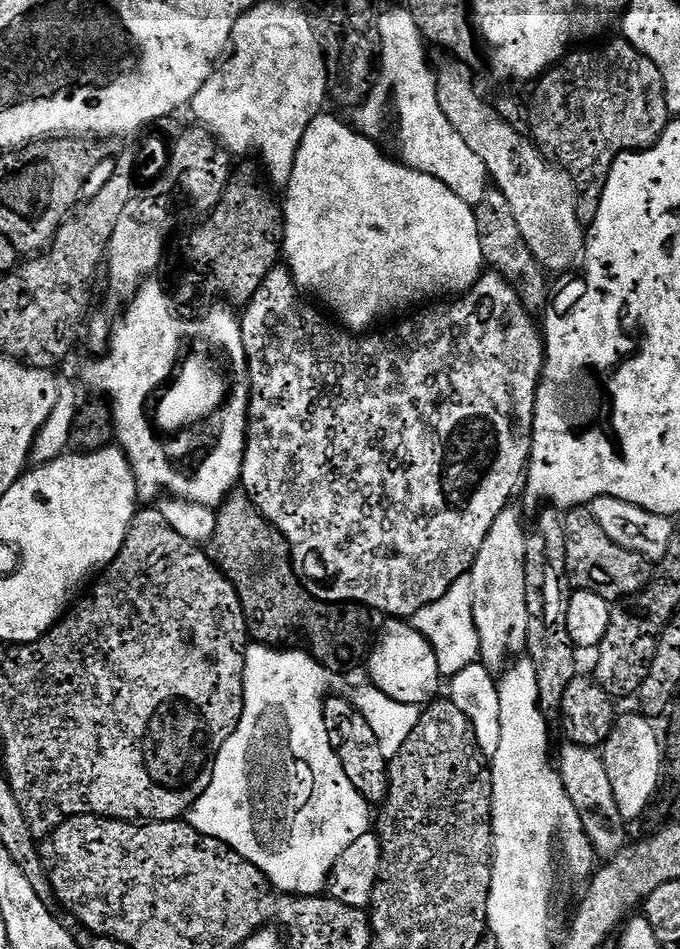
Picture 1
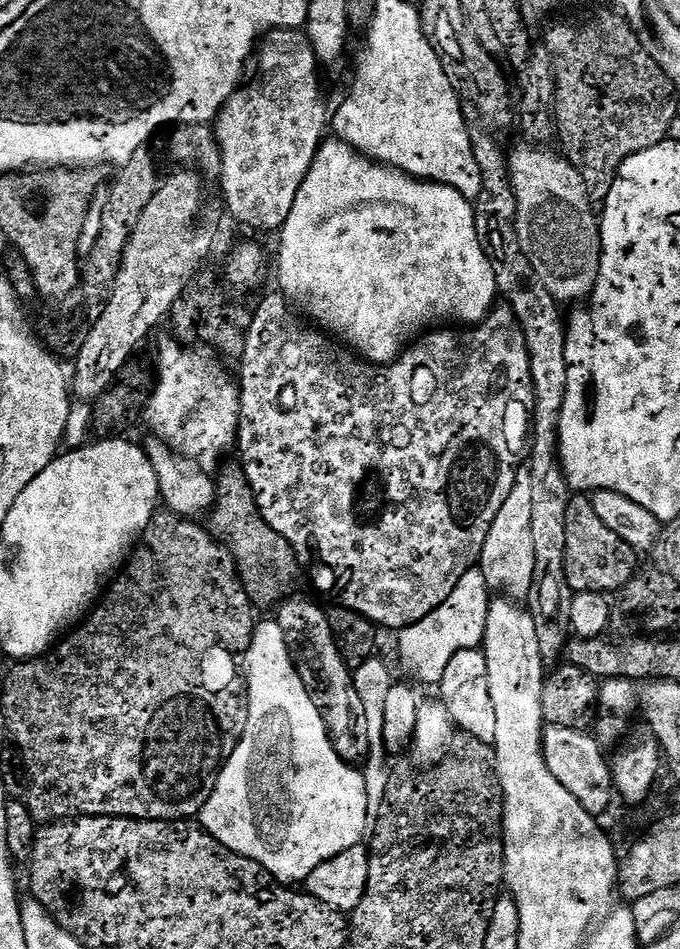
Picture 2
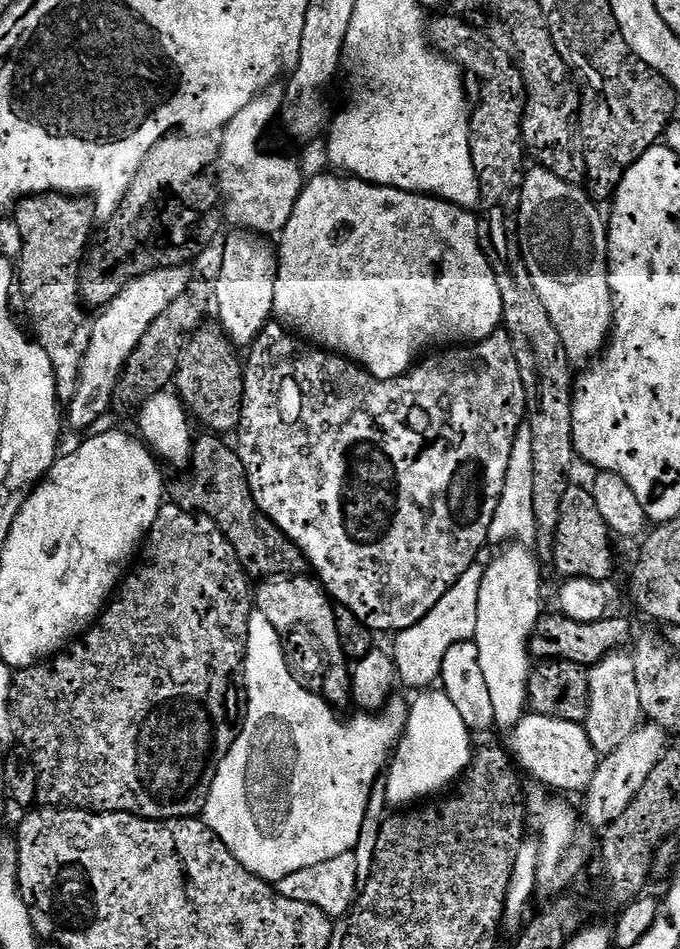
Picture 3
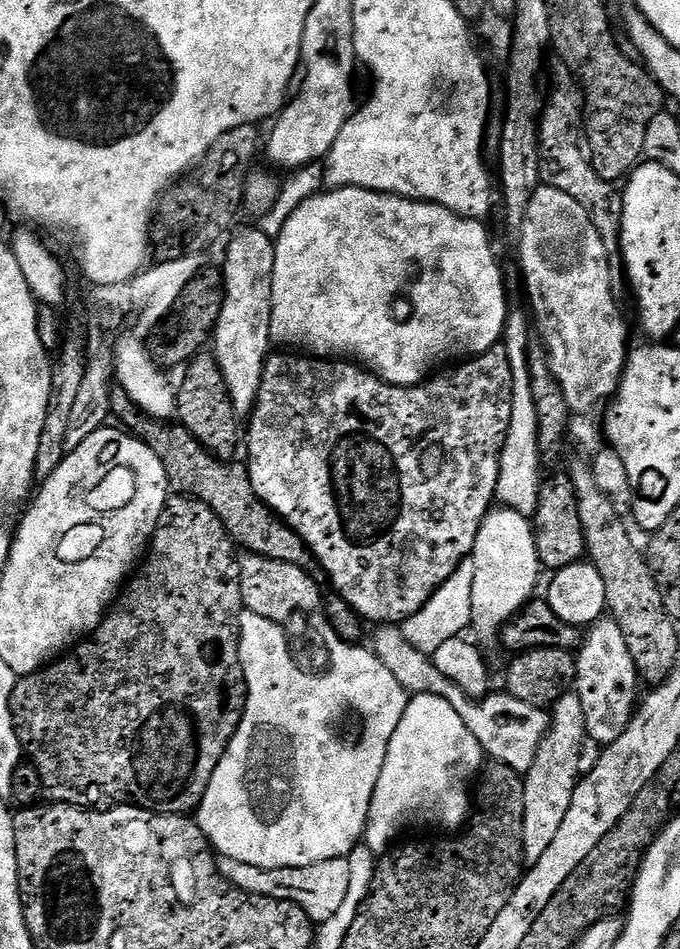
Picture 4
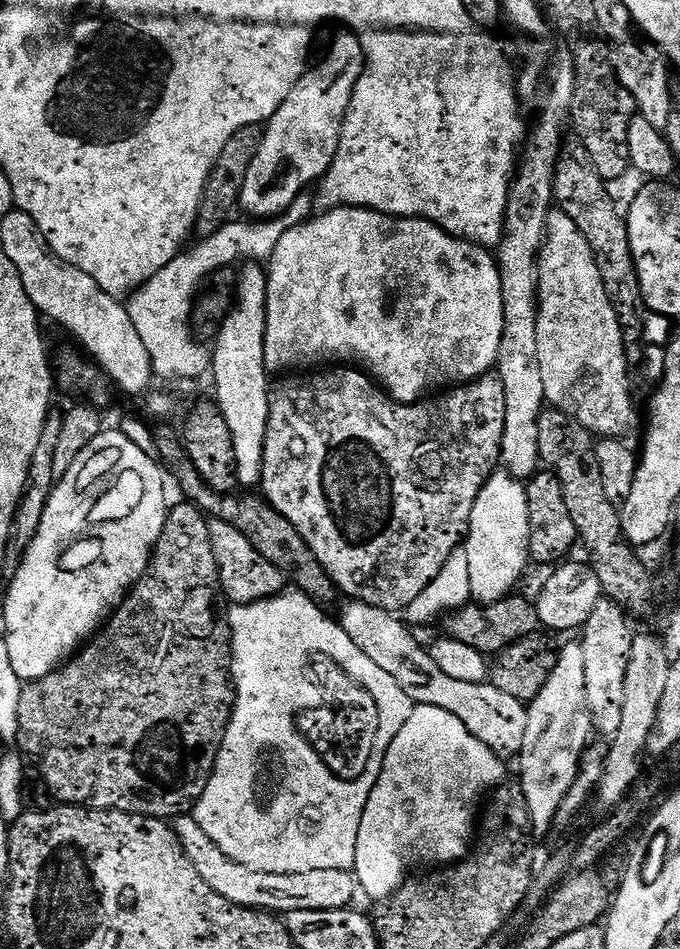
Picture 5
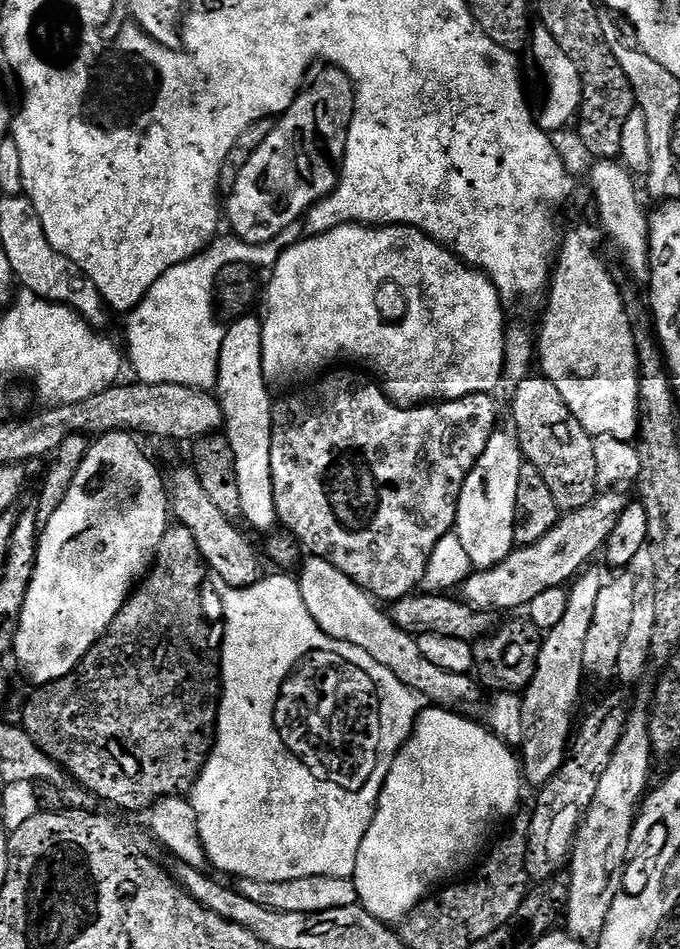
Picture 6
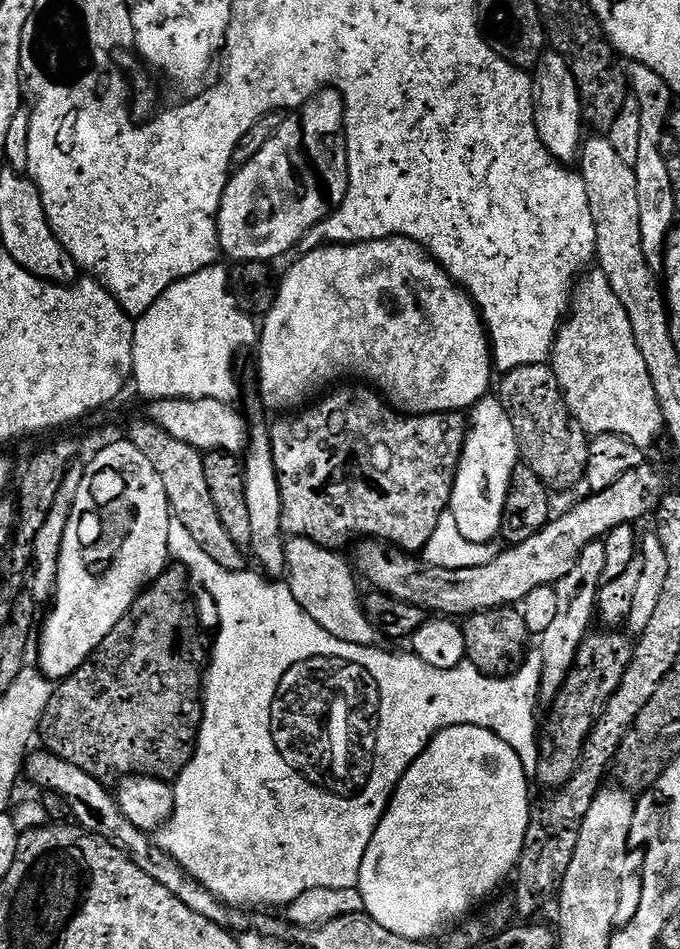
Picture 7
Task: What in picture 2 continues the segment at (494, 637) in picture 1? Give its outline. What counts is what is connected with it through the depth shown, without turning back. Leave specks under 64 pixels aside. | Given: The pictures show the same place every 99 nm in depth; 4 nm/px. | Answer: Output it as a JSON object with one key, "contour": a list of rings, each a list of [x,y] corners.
{"contour":[[[521,470],[516,474],[514,490],[510,490],[510,498],[506,498],[506,502],[502,502],[502,510],[498,510],[498,518],[494,518],[494,526],[490,526],[490,534],[486,534],[486,546],[482,546],[478,565],[493,593],[503,594],[516,602],[528,597],[534,578],[534,541],[530,530],[531,516],[532,483],[530,483],[530,474],[527,470]]]}

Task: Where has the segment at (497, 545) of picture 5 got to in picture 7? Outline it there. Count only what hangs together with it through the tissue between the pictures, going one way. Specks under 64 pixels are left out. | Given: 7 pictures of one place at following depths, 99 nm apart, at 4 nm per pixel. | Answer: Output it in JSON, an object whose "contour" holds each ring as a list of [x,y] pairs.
{"contour":[[[489,394],[471,409],[468,437],[464,440],[456,481],[452,487],[450,514],[454,522],[458,522],[458,530],[462,530],[462,535],[470,538],[470,542],[492,544],[500,536],[506,494],[519,463],[520,447],[514,434],[514,422],[510,414],[506,414],[499,398]]]}

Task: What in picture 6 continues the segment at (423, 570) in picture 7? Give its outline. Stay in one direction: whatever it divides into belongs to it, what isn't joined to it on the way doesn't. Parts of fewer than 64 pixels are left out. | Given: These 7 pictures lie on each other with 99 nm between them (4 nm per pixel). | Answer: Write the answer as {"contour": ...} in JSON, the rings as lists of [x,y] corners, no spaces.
{"contour":[[[601,491],[582,510],[561,515],[560,521],[536,544],[517,547],[498,566],[481,568],[460,585],[458,592],[465,604],[477,612],[512,614],[515,608],[527,609],[545,590],[565,587],[589,567],[588,559],[608,543],[614,526],[625,510],[623,491]]]}

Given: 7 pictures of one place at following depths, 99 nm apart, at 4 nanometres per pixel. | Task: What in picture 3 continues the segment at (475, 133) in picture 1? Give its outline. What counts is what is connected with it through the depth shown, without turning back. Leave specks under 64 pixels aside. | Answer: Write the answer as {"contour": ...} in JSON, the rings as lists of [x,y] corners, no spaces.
{"contour":[[[532,166],[525,171],[524,185],[520,191],[518,226],[520,227],[520,252],[524,255],[526,270],[534,278],[534,290],[554,322],[554,330],[566,346],[569,365],[587,365],[603,353],[612,330],[612,291],[608,281],[608,226],[605,217],[600,217],[591,196],[579,184],[571,184],[550,170]]]}

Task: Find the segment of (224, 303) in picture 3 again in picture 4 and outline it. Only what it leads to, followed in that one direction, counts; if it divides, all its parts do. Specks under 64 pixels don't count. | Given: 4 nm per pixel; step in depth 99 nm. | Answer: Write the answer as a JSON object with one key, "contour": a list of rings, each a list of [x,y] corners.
{"contour":[[[252,226],[237,227],[229,235],[224,264],[222,263],[224,302],[212,343],[216,363],[222,370],[232,405],[236,414],[242,418],[251,415],[253,406],[256,405],[264,362],[272,346],[269,332],[276,246],[275,241],[258,226]]]}

